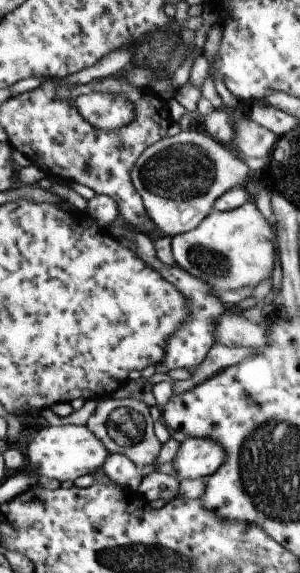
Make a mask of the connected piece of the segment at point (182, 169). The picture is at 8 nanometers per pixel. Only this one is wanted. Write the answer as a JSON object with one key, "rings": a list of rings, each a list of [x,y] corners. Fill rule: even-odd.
{"rings":[[[200,127],[180,131],[173,137],[164,137],[146,148],[131,170],[131,179],[142,195],[151,219],[162,232],[173,238],[198,228],[214,210],[219,198],[222,198],[229,190],[242,186],[250,187],[248,174],[250,174],[250,168],[244,164],[240,154],[233,147],[217,141]]]}

